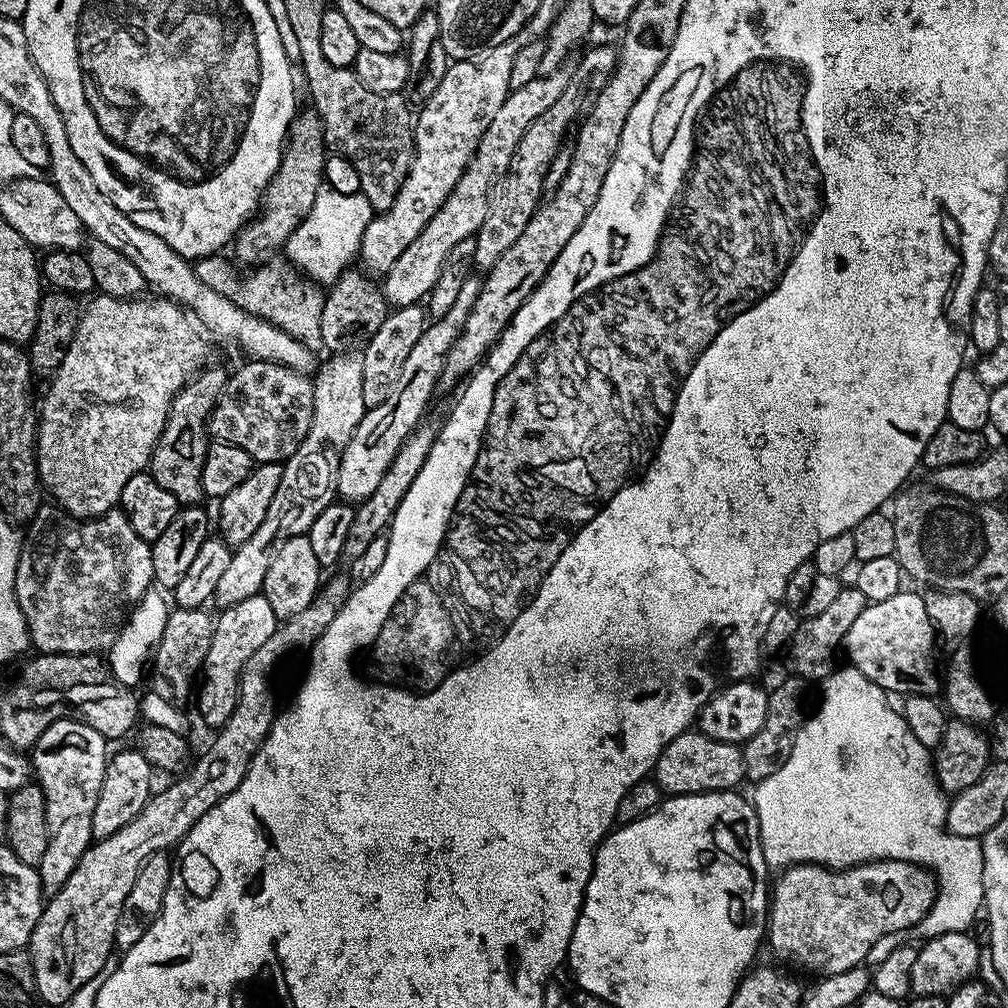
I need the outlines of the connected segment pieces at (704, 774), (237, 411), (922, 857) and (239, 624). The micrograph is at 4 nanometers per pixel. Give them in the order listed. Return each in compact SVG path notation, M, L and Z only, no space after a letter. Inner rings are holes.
M699 730L681 732L678 738L665 743L662 754L656 759L654 779L665 793L673 796L736 790L746 780L744 754L741 745L715 740Z
M249 359L244 363L248 364L229 375L214 410L208 415L208 431L217 441L246 450L246 454L250 454L253 461L261 464L287 462L310 430L314 414L313 381L303 372L295 372L293 368L274 362Z
M843 666L837 667L822 681L822 687L824 688L820 692L820 705L816 708L816 713L809 715L805 719L804 725L800 728L800 733L796 736L794 746L790 750L790 758L786 758L786 762L782 762L782 766L774 774L770 774L770 778L759 781L755 785L756 788L756 800L754 799L754 807L756 810L756 817L758 818L758 830L760 831L760 845L764 847L764 860L768 863L769 869L783 870L785 868L792 868L795 864L820 864L824 868L831 868L833 870L839 870L841 868L852 868L856 864L866 864L869 862L875 862L878 860L908 860L912 864L919 864L928 869L933 876L936 877L936 900L932 903L932 909L927 912L923 918L920 919L918 925L918 932L921 932L921 937L931 938L934 936L941 936L942 934L950 934L951 932L968 932L971 929L971 924L975 922L976 915L981 915L984 906L984 887L982 886L982 866L984 865L984 855L982 854L982 843L977 838L962 838L958 834L949 832L946 825L948 822L948 801L949 797L946 795L943 788L936 782L936 774L934 771L934 760L930 755L930 750L922 744L911 732L910 726L904 720L903 715L899 711L896 712L892 709L889 693L885 692L883 688L879 688L874 682L870 682L870 678L866 678L866 674L862 674L854 667Z
M263 594L254 598L245 598L234 606L223 609L215 617L210 650L206 654L202 665L202 679L198 684L198 691L194 696L194 708L200 711L204 724L211 730L219 730L227 724L230 714L234 714L234 706L238 702L240 693L240 675L244 664L262 646L270 634L278 627L278 621ZM204 676L204 681L203 680ZM201 683L201 684L200 684Z

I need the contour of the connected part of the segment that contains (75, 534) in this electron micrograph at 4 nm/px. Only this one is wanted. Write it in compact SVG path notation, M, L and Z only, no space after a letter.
M44 502L22 536L16 593L26 616L31 647L41 653L65 652L75 656L100 654L111 648L130 609L153 587L152 545L134 534L126 514L113 510L90 520L77 520L55 502Z

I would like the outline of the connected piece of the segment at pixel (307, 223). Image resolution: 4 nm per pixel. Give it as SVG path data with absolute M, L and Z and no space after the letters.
M321 186L310 214L306 214L306 218L288 239L286 253L309 281L320 286L331 286L353 263L351 260L357 259L362 234L373 215L371 204L364 195L338 194L338 190Z

